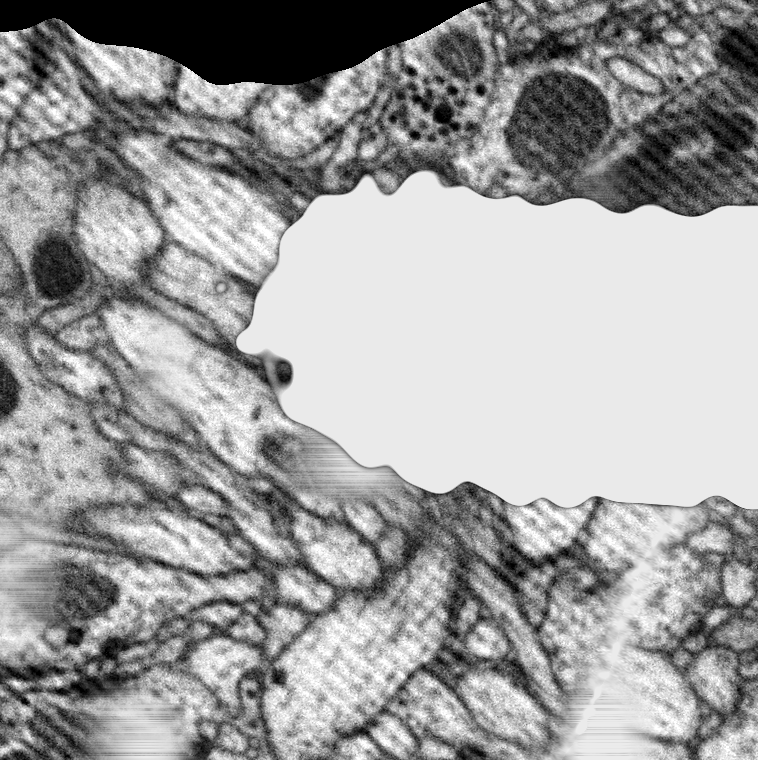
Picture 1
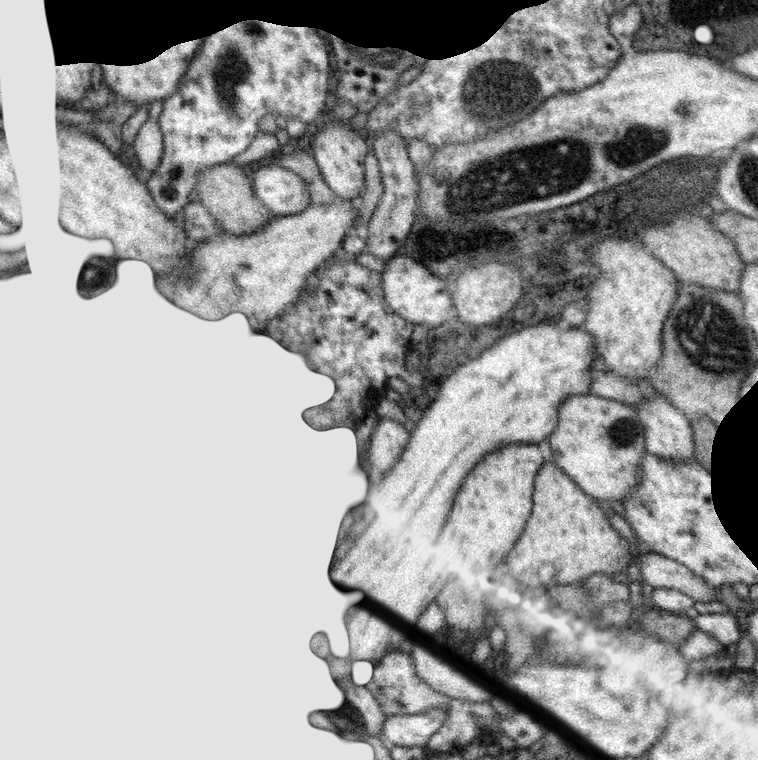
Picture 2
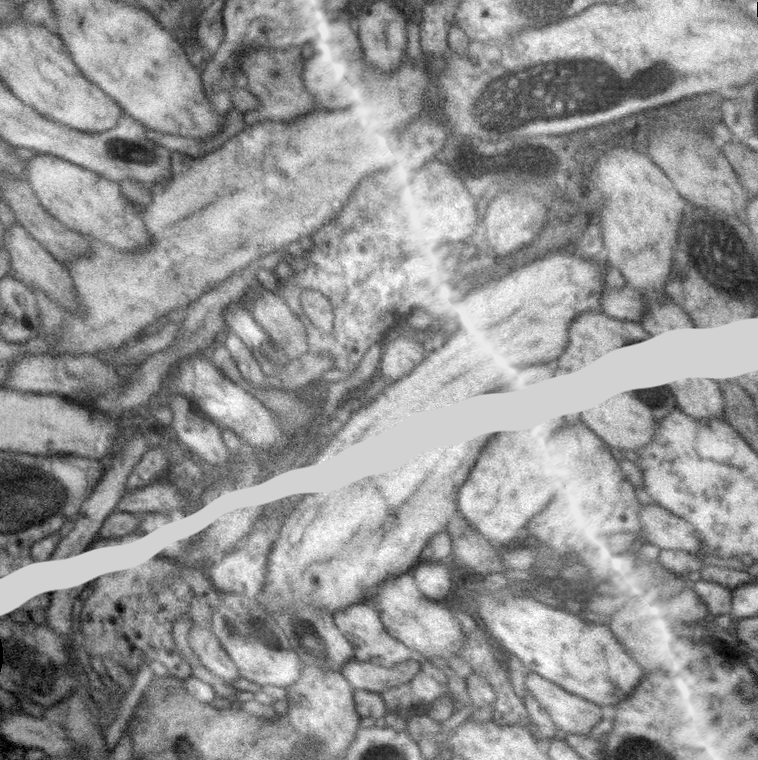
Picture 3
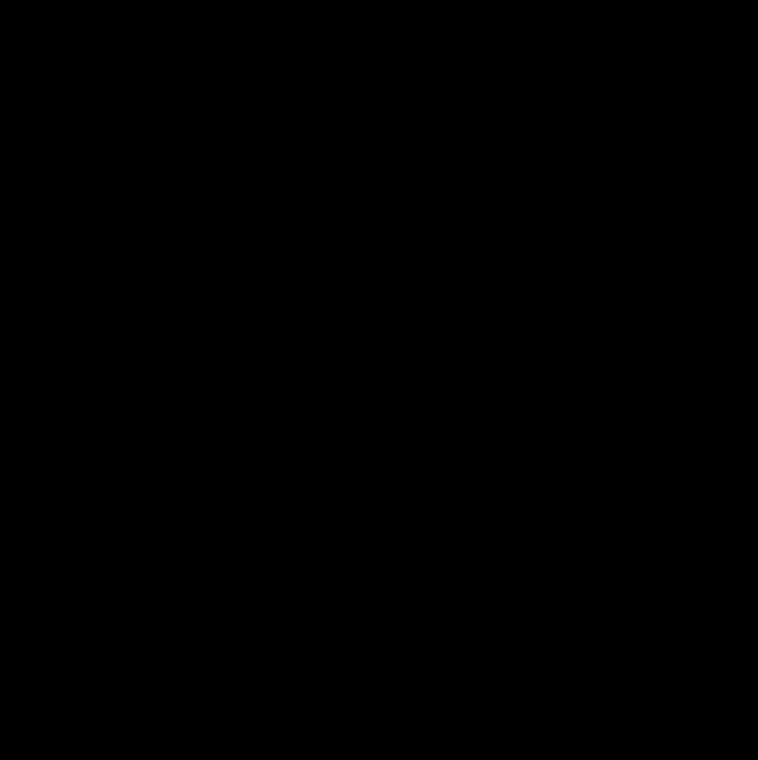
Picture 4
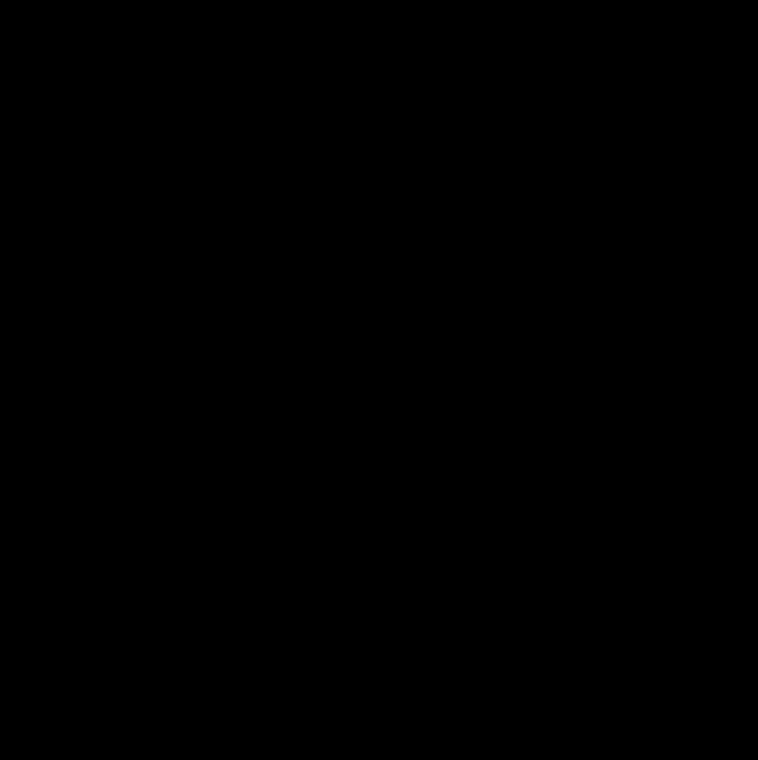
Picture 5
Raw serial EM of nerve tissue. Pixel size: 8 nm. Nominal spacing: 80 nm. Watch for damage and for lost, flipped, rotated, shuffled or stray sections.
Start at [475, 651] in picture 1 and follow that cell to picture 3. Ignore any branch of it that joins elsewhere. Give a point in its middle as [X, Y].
[433, 581]

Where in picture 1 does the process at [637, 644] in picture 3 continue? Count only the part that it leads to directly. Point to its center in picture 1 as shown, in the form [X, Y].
[713, 674]

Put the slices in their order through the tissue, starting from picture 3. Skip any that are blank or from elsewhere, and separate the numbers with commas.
3, 2, 1

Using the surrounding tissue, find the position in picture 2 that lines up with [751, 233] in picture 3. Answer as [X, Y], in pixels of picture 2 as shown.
[739, 297]

